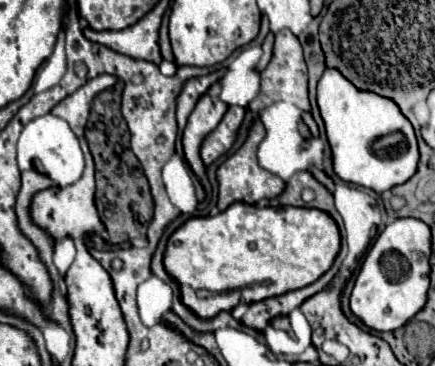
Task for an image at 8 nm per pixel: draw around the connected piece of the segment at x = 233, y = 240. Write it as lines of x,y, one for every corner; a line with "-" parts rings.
236,202
216,216
194,216
188,218
180,228
176,228
166,242
164,270
180,286
182,304
196,316
202,316
202,320
208,320
218,316
218,312
234,310
242,300
246,304
252,304
316,282
332,266
338,250
338,226
322,210
294,206
254,208
250,204

